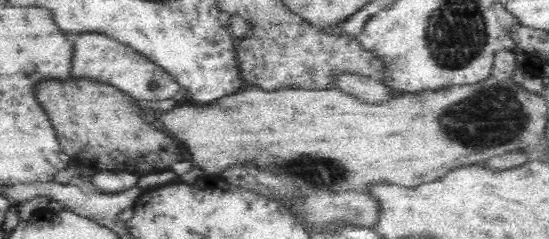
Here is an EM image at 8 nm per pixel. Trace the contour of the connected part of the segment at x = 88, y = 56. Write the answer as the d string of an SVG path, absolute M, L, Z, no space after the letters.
M80 34L73 36L73 57L71 76L73 78L88 78L106 85L116 87L128 93L136 100L168 100L174 98L180 90L180 84L161 66L146 58L143 54L126 46L107 34Z

